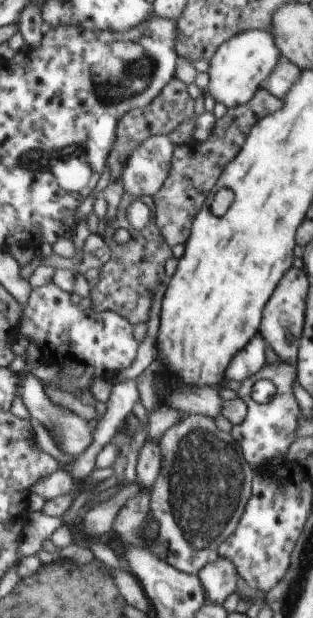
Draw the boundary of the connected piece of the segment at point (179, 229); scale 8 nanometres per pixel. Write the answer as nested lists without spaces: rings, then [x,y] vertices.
[[[265,88],[254,93],[252,100],[244,105],[228,108],[222,118],[218,118],[206,142],[185,143],[174,150],[173,168],[160,192],[153,196],[156,205],[156,226],[170,247],[185,244],[191,233],[194,217],[202,210],[208,193],[214,188],[224,167],[236,158],[240,145],[258,120],[268,114],[278,112],[284,100],[276,98]]]

